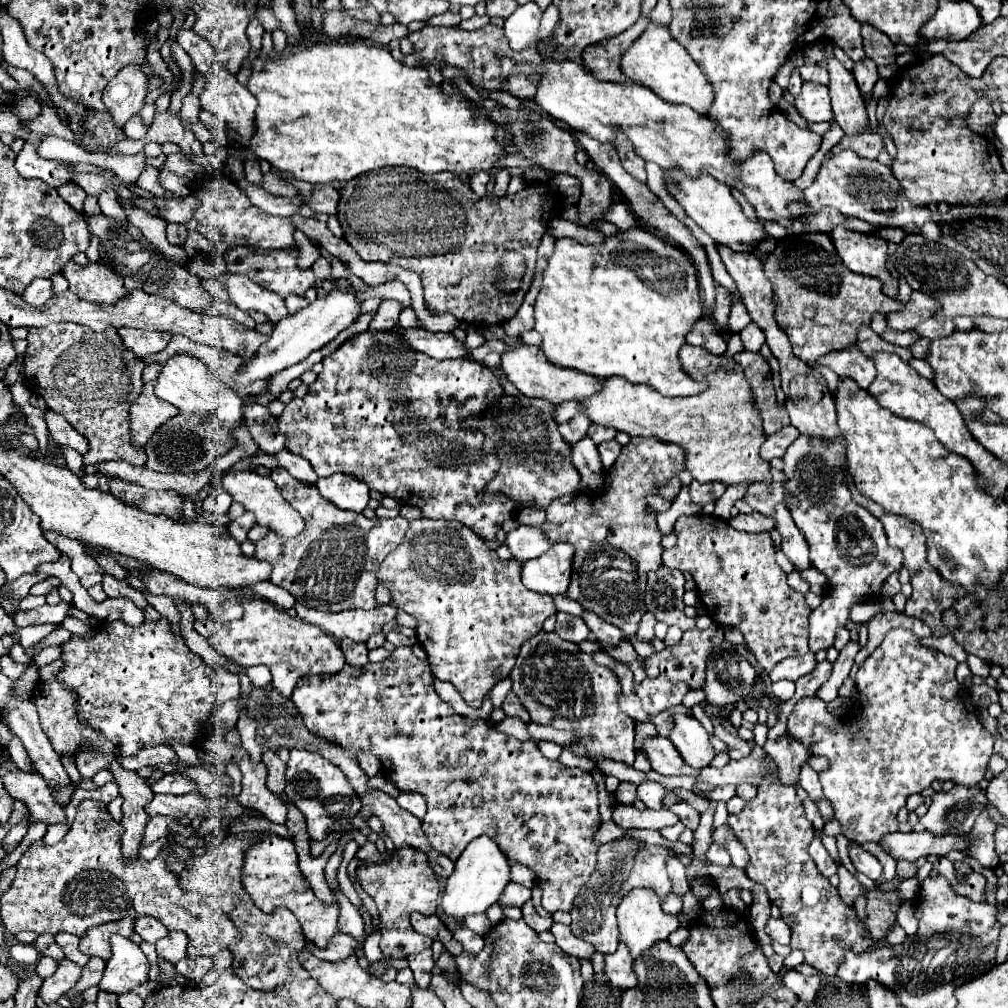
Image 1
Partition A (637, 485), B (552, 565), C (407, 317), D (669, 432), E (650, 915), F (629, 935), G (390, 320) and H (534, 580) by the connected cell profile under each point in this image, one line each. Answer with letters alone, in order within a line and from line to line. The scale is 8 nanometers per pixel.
A
B H
C
D
E F
G

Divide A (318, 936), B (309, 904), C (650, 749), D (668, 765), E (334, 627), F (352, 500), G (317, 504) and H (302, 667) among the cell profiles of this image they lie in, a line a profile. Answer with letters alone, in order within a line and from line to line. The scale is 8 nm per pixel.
A B
C D
E
F
G
H

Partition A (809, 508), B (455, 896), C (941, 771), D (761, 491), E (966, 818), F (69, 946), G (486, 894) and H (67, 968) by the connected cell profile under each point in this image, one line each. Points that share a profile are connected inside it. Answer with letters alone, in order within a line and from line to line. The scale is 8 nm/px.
A
B G
C
D
E
F
H

